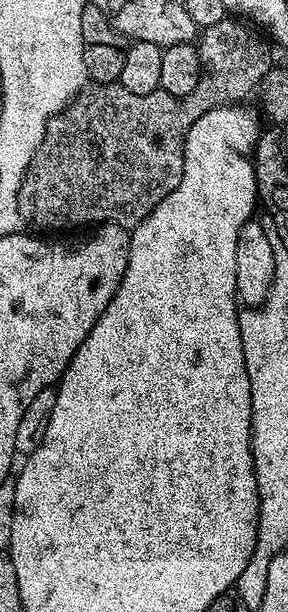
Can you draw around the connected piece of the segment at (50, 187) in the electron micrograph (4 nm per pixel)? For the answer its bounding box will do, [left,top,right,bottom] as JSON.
[18,17,272,231]

